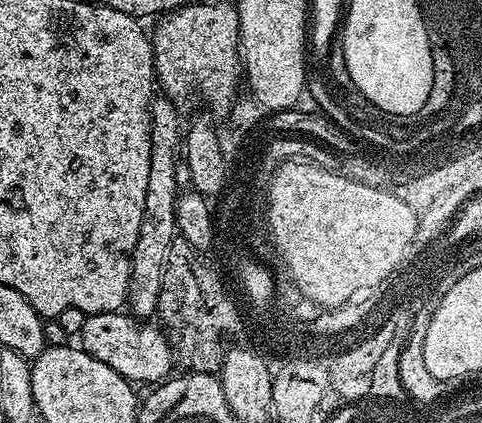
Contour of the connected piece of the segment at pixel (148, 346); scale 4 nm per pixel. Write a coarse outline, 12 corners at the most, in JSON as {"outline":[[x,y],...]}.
{"outline":[[124,311],[85,317],[79,346],[124,380],[175,368],[160,327]]}

